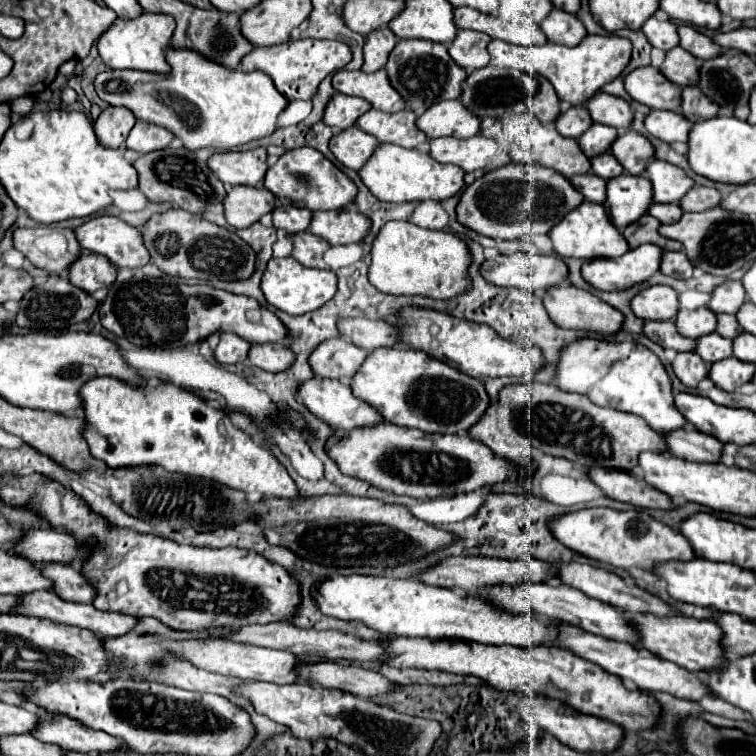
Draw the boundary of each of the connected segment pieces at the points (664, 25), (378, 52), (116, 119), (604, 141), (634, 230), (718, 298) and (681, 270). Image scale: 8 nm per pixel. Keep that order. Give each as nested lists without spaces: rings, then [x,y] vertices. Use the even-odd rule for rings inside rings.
[[[649,18],[641,30],[647,36],[647,40],[651,42],[651,46],[661,48],[663,52],[669,52],[671,48],[675,48],[679,44],[677,24],[671,20],[659,22],[657,18]]]
[[[381,28],[377,32],[371,32],[367,36],[365,46],[363,46],[363,54],[365,54],[363,72],[377,72],[377,70],[381,70],[387,64],[389,52],[395,48],[397,40],[399,38],[389,28]]]
[[[107,106],[101,116],[95,120],[95,134],[101,144],[107,148],[119,148],[129,136],[137,118],[127,108]]]
[[[593,124],[581,138],[579,138],[579,144],[581,144],[581,150],[593,158],[593,156],[599,156],[599,154],[605,154],[613,140],[617,138],[617,130],[615,128],[609,128],[609,126],[601,126],[601,124]]]
[[[643,216],[641,220],[629,224],[623,230],[623,236],[625,236],[625,240],[629,242],[631,248],[637,248],[637,246],[649,242],[649,244],[657,244],[663,250],[681,250],[681,244],[659,234],[659,226],[661,226],[661,222],[657,218]]]
[[[727,280],[723,282],[721,286],[717,286],[711,294],[711,302],[709,302],[709,308],[715,312],[715,314],[737,314],[737,308],[741,308],[741,304],[747,302],[747,296],[745,296],[745,288],[741,282],[733,282],[733,280]]]
[[[665,252],[663,254],[663,264],[661,272],[665,276],[675,276],[675,278],[691,278],[693,274],[693,264],[685,256],[685,252]]]

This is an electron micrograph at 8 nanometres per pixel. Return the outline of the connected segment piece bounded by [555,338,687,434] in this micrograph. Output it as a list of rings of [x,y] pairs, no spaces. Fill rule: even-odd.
[[[585,338],[563,348],[555,384],[565,392],[585,394],[597,406],[641,416],[651,428],[663,434],[675,432],[687,424],[675,408],[671,380],[661,360],[635,342],[601,342]]]

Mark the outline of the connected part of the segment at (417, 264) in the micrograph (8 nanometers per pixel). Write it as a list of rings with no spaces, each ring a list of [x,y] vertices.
[[[387,222],[373,242],[369,280],[391,296],[427,296],[433,300],[451,300],[471,290],[467,276],[471,250],[465,240],[451,232],[437,232],[411,222]]]

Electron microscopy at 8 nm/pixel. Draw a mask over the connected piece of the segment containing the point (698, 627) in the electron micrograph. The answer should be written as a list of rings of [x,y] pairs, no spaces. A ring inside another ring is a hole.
[[[627,614],[633,618],[639,634],[641,646],[649,652],[679,664],[691,672],[705,672],[705,668],[717,668],[721,660],[727,660],[725,652],[721,652],[721,628],[713,624],[713,620],[695,620],[687,616],[671,616],[661,618],[655,614]]]

